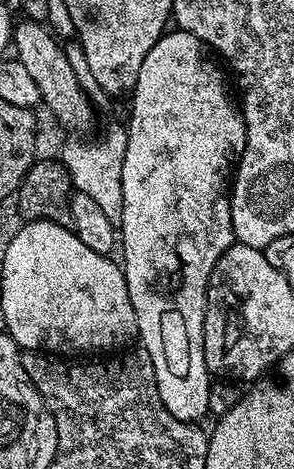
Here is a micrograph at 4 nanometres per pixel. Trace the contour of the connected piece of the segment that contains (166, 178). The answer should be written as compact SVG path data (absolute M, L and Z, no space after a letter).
M178 30L164 31L163 37L145 54L145 62L141 62L141 74L137 74L137 86L130 93L131 100L131 124L126 125L127 149L125 150L125 162L121 168L121 194L123 195L123 214L118 227L121 229L121 252L123 248L122 270L125 274L125 282L129 286L129 302L133 302L133 314L137 318L139 327L137 336L143 344L142 351L153 358L153 366L157 374L157 390L161 394L161 402L165 402L165 410L173 414L173 418L188 422L202 421L203 415L211 412L209 406L209 390L213 383L213 377L207 371L205 362L205 350L203 349L203 323L205 322L205 310L207 309L207 288L211 284L211 275L217 266L217 262L236 243L233 230L233 218L231 217L231 197L229 185L233 180L233 169L243 153L247 131L243 114L238 103L231 101L227 88L223 85L223 76L213 61L207 60L208 49L193 34Z

